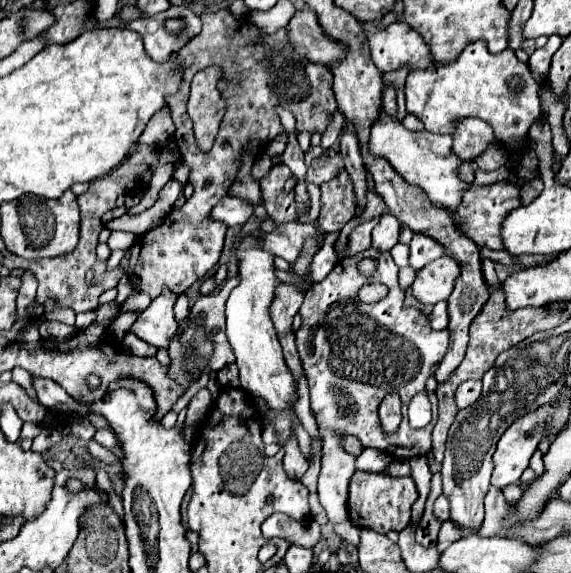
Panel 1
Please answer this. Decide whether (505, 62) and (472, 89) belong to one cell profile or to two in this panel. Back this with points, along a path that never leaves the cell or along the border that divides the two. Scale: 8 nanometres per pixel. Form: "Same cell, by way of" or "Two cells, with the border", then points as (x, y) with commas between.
Same cell, by way of (472, 88)

